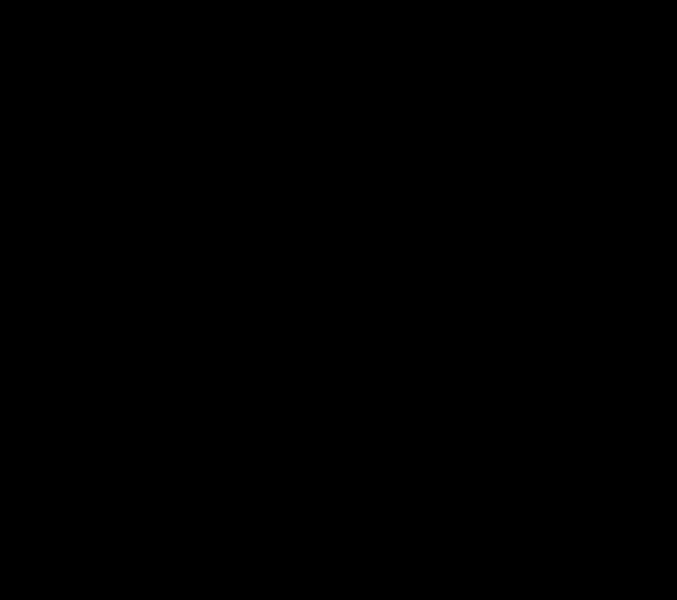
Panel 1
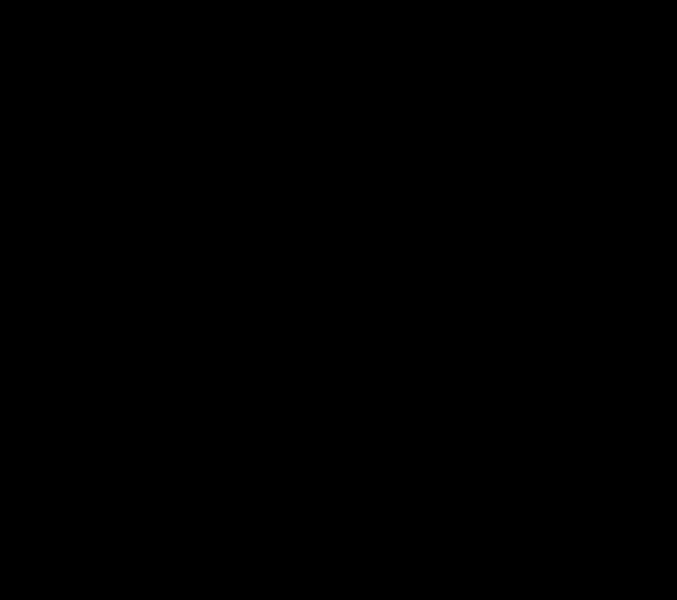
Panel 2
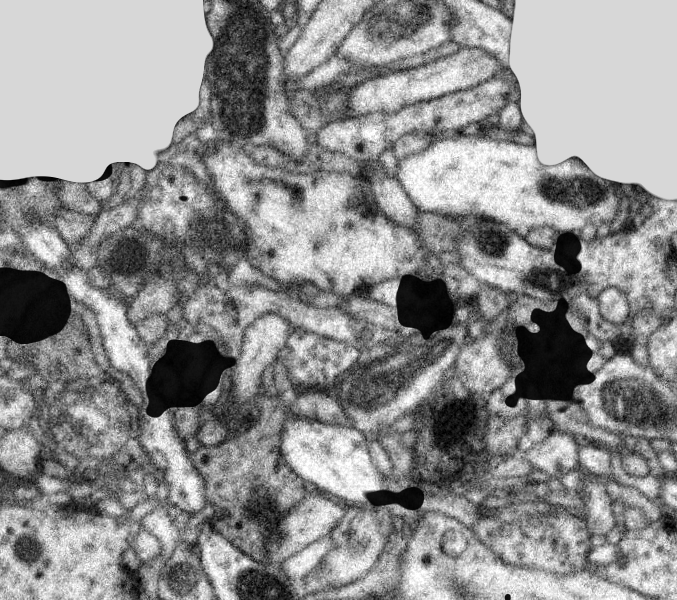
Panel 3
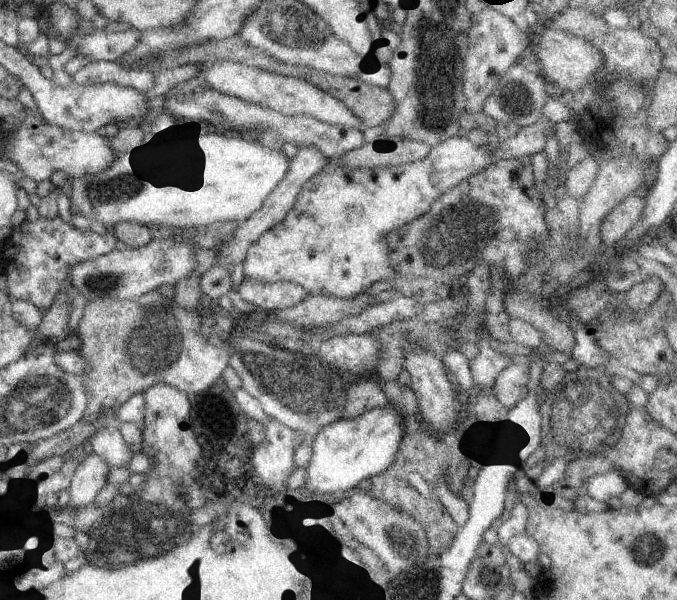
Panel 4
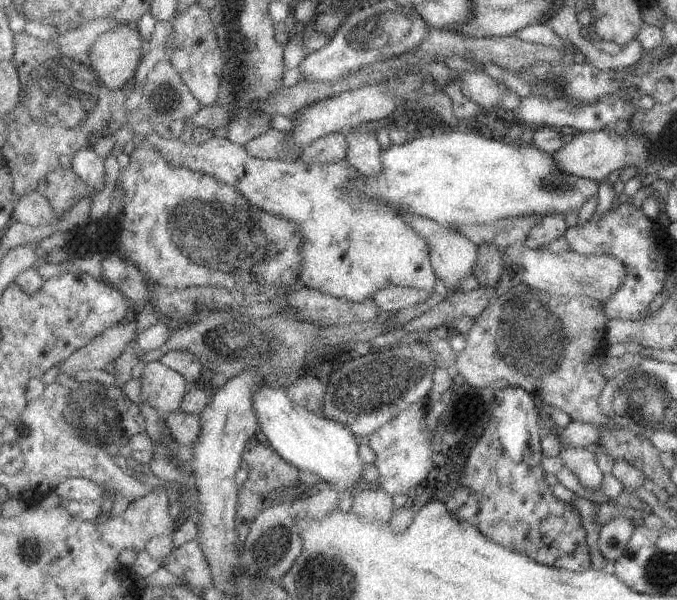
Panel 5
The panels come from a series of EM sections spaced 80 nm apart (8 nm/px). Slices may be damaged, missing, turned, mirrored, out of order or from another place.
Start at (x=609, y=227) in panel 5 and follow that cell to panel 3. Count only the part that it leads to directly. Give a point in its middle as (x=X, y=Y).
(x=640, y=261)

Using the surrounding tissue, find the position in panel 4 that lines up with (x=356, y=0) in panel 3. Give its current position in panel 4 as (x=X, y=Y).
(x=320, y=0)

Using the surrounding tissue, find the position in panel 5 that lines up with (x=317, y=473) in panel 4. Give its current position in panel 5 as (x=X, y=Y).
(x=359, y=473)

